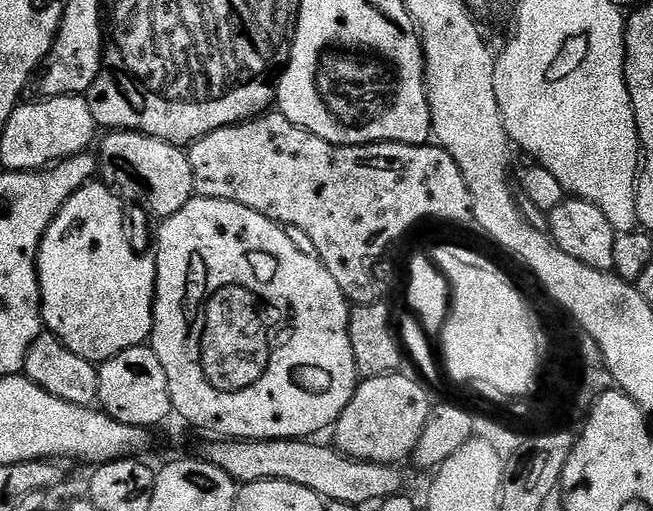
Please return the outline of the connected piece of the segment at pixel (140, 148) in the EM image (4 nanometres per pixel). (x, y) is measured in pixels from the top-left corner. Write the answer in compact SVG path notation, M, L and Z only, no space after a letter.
M112 130L105 136L108 137L104 141L99 141L98 151L98 168L102 176L104 172L103 179L115 185L125 197L137 200L150 215L167 218L193 199L192 171L183 147L141 132Z

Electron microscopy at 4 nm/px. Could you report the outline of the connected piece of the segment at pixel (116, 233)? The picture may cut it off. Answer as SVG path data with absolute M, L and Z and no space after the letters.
M89 182L79 188L52 219L36 254L36 275L40 278L40 318L43 327L70 351L78 354L78 358L86 358L91 364L99 366L126 350L141 347L149 339L152 333L156 258L152 254L139 256L132 249L128 232L124 229L121 197L107 183L96 183Z

